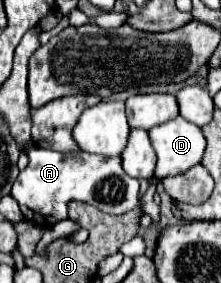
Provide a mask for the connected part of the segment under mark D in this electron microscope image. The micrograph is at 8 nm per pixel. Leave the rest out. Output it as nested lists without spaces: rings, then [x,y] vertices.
[[[177,116],[165,124],[149,130],[151,144],[157,152],[155,176],[177,176],[199,164],[205,152],[205,138],[201,128]]]

